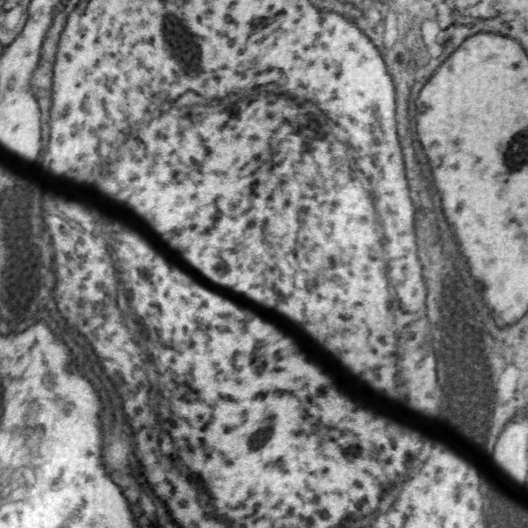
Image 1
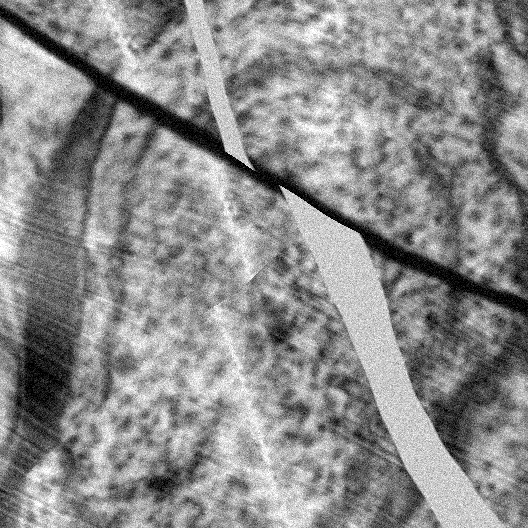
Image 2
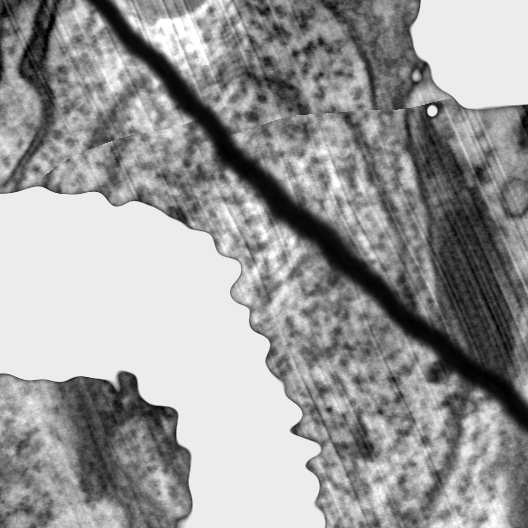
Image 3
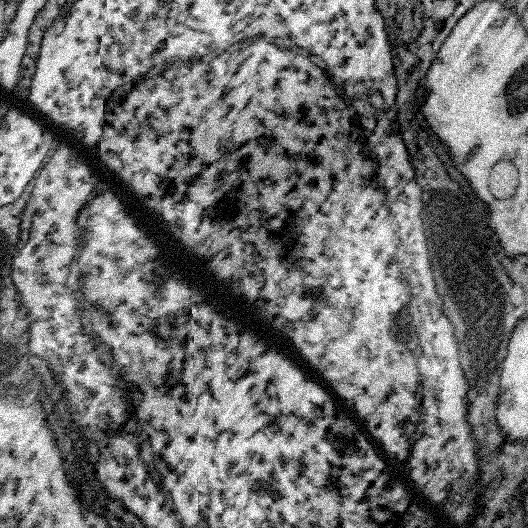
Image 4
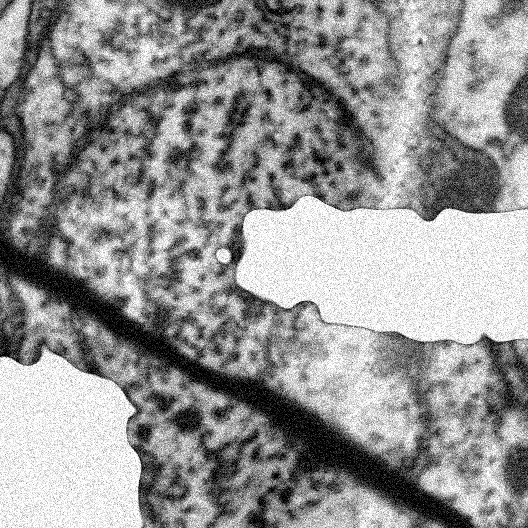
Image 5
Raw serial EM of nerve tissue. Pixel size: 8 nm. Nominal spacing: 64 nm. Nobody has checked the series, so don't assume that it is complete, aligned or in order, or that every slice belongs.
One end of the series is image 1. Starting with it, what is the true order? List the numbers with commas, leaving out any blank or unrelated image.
1, 2, 3, 4, 5

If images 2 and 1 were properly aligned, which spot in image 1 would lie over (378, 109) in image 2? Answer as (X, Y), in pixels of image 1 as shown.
(173, 134)

